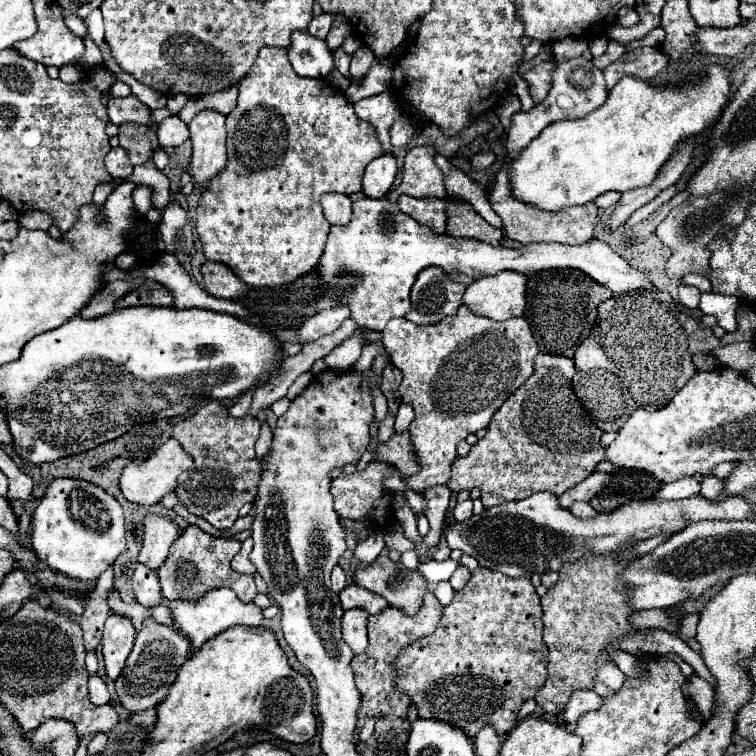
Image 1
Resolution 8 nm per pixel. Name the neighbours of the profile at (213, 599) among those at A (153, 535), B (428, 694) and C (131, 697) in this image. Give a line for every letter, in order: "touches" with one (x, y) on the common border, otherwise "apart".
A: apart
B: apart
C: touches (186, 638)

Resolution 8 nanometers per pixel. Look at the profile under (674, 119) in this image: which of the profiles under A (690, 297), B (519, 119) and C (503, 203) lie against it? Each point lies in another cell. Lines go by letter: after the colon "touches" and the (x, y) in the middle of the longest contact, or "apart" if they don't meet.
A: apart
B: touches (559, 120)
C: touches (550, 211)

